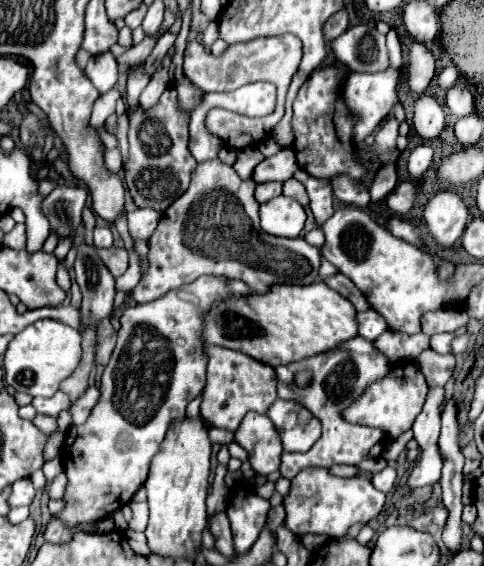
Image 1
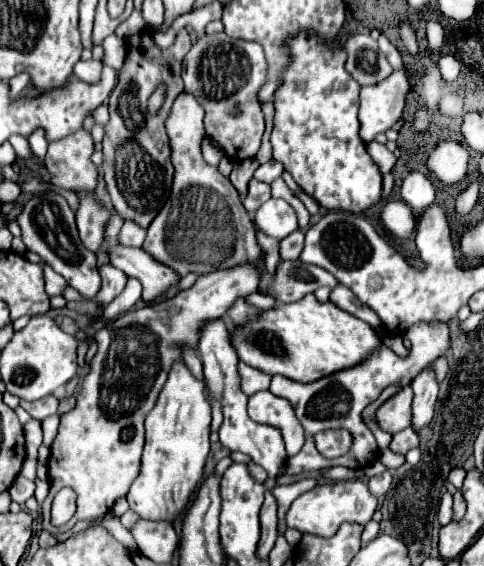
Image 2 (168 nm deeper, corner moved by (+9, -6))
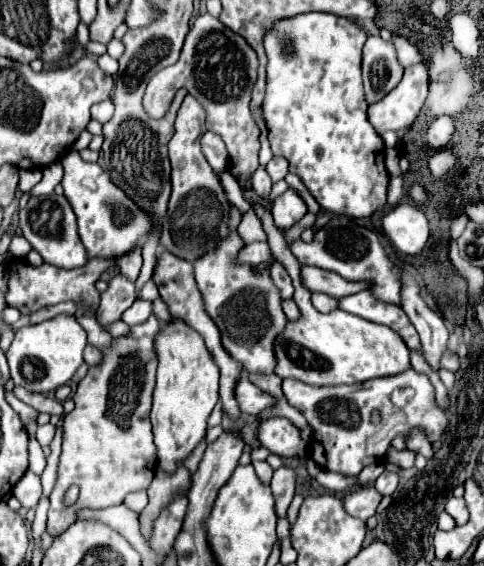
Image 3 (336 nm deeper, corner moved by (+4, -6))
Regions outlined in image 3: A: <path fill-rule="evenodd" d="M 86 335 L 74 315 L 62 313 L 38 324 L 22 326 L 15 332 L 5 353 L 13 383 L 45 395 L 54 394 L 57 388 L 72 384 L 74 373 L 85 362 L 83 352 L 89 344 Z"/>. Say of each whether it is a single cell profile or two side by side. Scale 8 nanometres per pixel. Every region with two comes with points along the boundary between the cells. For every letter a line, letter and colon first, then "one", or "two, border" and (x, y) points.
A: one

